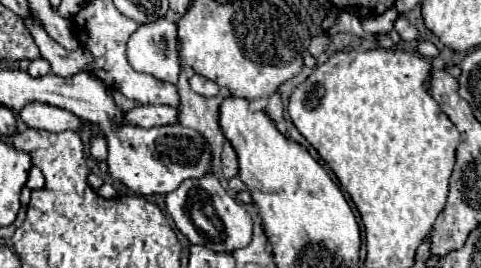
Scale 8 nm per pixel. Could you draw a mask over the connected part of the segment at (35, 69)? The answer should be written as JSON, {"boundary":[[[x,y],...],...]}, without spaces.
{"boundary":[[[41,57],[38,60],[32,61],[28,68],[28,73],[34,78],[51,72],[50,64],[46,60],[41,59],[44,58]]]}

